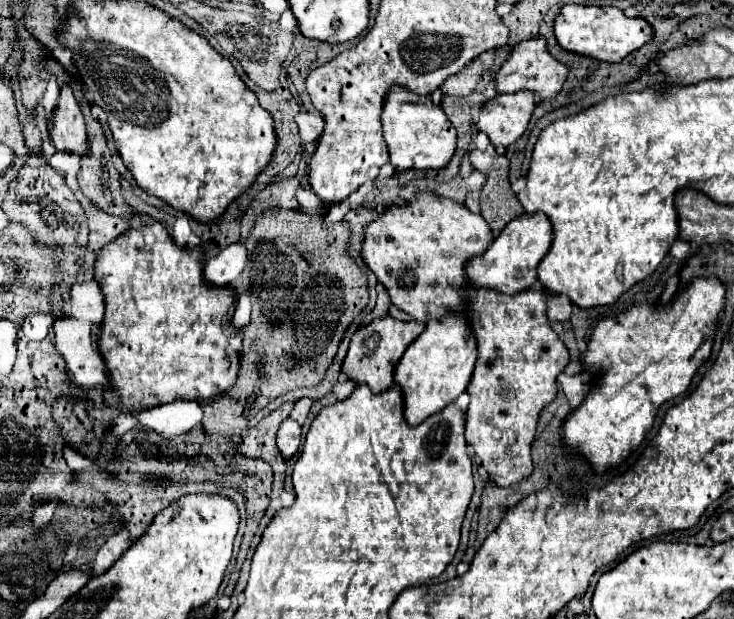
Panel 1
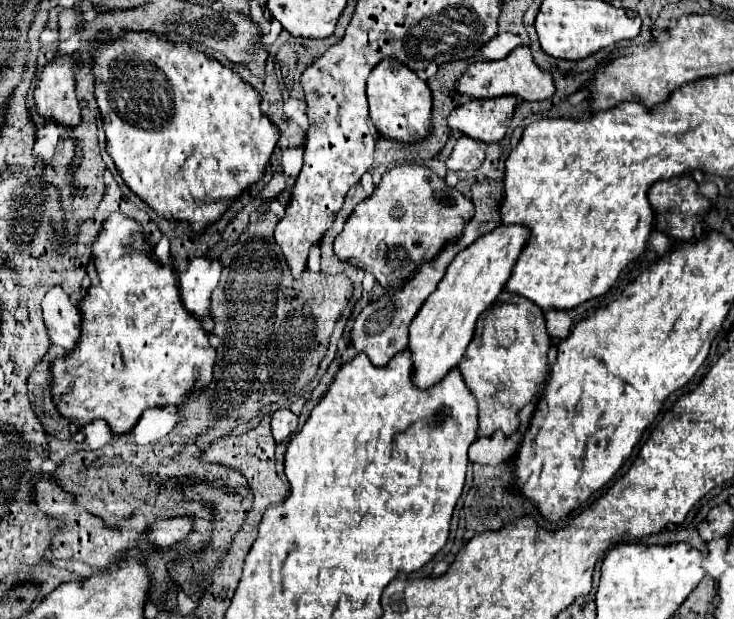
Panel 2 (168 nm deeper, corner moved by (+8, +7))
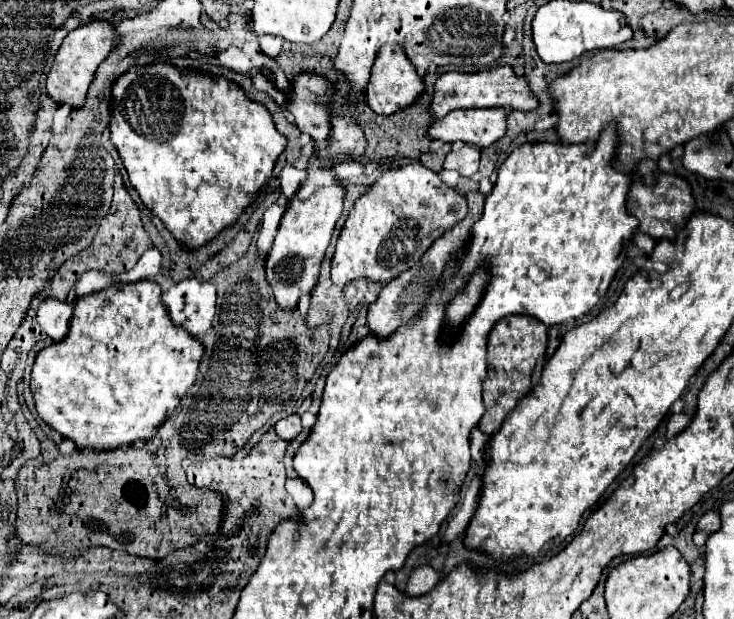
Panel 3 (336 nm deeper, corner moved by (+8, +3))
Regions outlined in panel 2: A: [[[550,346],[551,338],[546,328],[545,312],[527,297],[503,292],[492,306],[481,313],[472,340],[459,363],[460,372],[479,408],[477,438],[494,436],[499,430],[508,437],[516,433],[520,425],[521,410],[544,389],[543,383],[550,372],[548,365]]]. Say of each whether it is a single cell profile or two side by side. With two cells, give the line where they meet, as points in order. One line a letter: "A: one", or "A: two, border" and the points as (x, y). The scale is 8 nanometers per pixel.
A: one

